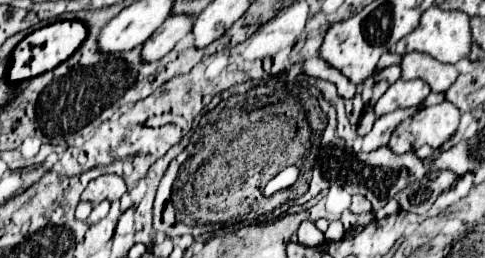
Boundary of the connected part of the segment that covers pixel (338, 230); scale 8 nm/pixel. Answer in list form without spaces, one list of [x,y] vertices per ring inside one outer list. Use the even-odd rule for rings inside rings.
[[[332,221],[330,227],[328,227],[328,231],[324,233],[326,241],[338,241],[338,239],[342,239],[344,235],[346,235],[346,231],[344,231],[344,225],[342,225],[340,221]]]

